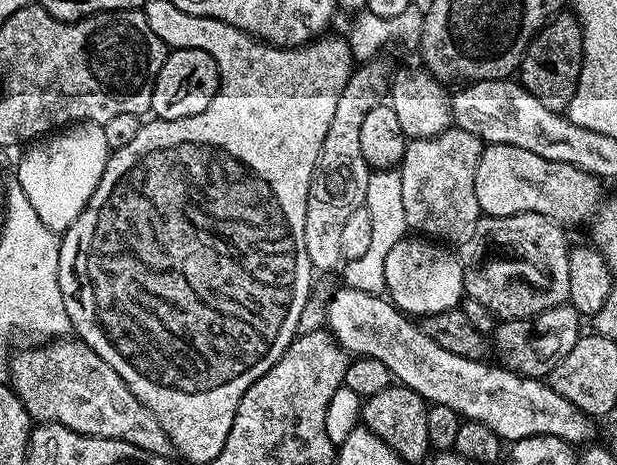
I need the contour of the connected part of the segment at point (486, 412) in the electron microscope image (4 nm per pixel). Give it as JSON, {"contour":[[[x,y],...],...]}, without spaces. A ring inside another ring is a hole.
{"contour":[[[345,286],[333,294],[329,307],[325,310],[327,329],[342,350],[353,356],[364,356],[380,360],[387,364],[387,368],[393,373],[394,379],[400,385],[419,392],[419,396],[426,403],[434,406],[446,406],[455,408],[455,412],[462,419],[487,424],[491,432],[495,432],[506,443],[512,444],[530,438],[531,436],[555,436],[570,444],[585,444],[590,441],[593,434],[594,419],[584,414],[571,400],[563,400],[559,392],[555,392],[540,378],[526,378],[515,370],[507,370],[500,364],[488,366],[488,361],[476,362],[463,356],[455,356],[455,352],[447,352],[447,348],[439,348],[427,332],[423,332],[420,325],[410,315],[398,310],[392,302],[384,297],[368,294],[367,292],[355,292],[355,288]]]}

